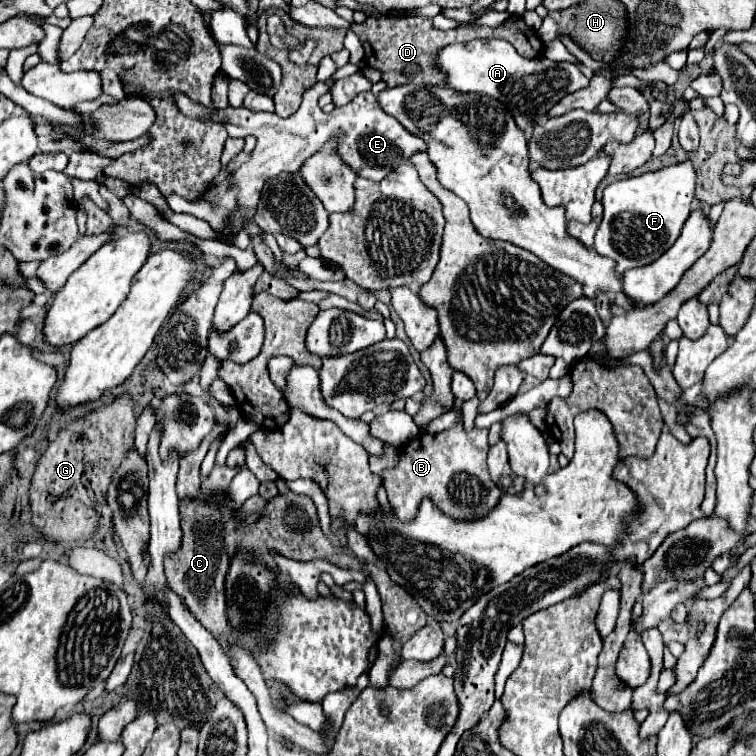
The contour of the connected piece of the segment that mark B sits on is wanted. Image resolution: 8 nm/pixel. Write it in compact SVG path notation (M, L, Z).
M462 423L436 435L424 433L410 439L400 451L400 461L382 473L382 485L388 491L388 501L398 519L410 521L422 497L430 497L440 511L454 519L478 519L492 511L502 491L488 475L488 447L488 429L474 427L472 431L464 431Z

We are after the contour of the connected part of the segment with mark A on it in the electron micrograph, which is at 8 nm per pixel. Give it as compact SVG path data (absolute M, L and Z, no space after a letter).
M474 39L464 45L448 45L438 53L438 65L448 73L448 87L456 91L486 93L506 105L520 129L556 105L564 95L588 87L588 79L574 63L556 63L546 57L526 59L504 39Z

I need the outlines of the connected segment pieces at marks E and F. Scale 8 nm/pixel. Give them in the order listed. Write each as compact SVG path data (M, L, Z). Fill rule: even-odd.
M320 83L310 87L303 95L300 109L288 119L282 119L276 113L254 113L248 109L234 109L234 107L210 111L206 107L200 107L198 103L192 103L186 95L174 95L174 99L184 115L188 115L188 117L192 115L198 119L212 119L212 121L224 125L228 136L232 138L254 135L258 139L258 145L250 159L233 173L230 187L238 189L236 209L230 215L230 219L226 221L226 227L216 229L216 233L236 235L238 231L242 231L242 227L248 221L252 221L264 181L270 177L276 177L280 172L296 173L298 167L310 155L314 155L314 151L318 151L322 147L322 137L330 137L330 135L340 137L342 159L354 169L354 173L358 177L364 177L370 181L380 181L394 167L398 167L402 161L406 161L412 153L426 151L426 143L420 137L410 135L392 115L382 111L382 107L378 105L378 99L372 91L356 95L348 105L336 107L332 113L322 113L322 109L318 107L318 95L324 93L324 91L320 91L322 87L324 85L320 85Z
M690 161L616 181L604 189L604 219L598 227L594 251L616 261L616 275L626 269L644 267L664 255L680 235L684 221L692 211L696 171Z

